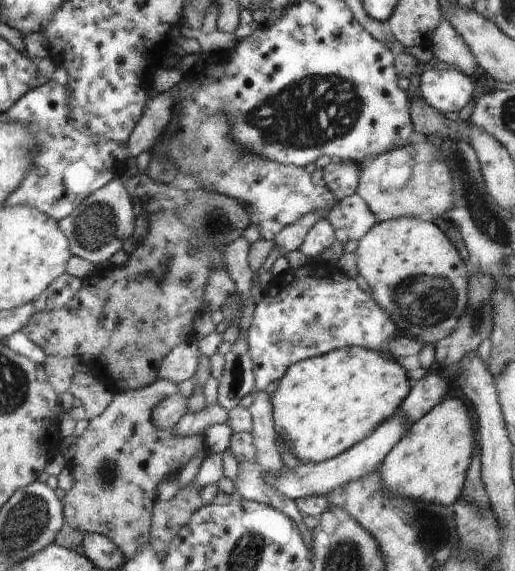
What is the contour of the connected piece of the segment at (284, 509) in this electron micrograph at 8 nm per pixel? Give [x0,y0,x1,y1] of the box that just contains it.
[234,461,311,550]

